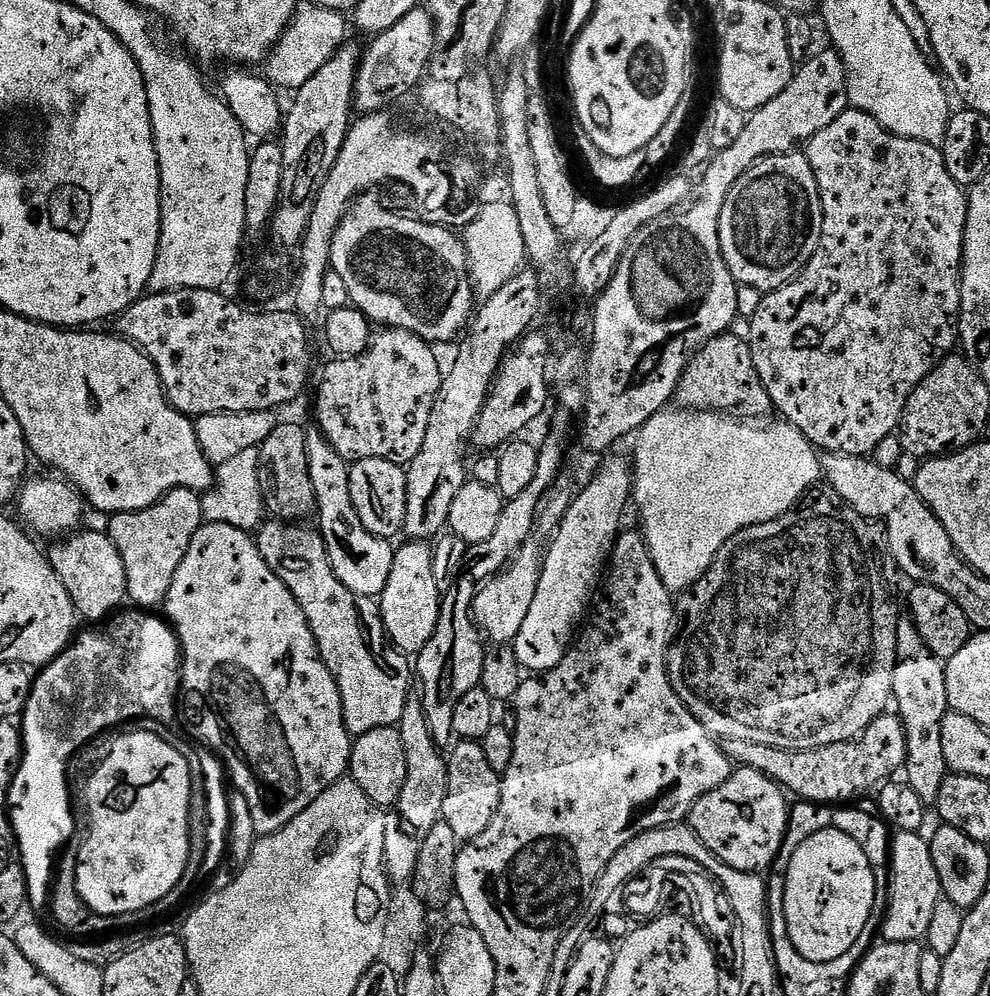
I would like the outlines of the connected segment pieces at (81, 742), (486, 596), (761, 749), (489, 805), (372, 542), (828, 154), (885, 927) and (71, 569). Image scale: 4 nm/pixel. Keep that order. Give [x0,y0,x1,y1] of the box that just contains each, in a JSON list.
[[8,610,182,908],[471,539,542,646],[722,714,907,806],[442,740,502,842],[306,430,395,597],[746,107,968,457],[879,831,942,944],[48,531,127,622]]

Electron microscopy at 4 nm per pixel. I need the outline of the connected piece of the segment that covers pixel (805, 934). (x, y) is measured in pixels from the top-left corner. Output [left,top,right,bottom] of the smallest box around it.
[786,826,875,962]

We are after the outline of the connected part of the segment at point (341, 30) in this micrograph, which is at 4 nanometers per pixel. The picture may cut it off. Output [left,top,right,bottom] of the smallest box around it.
[266,2,349,90]

